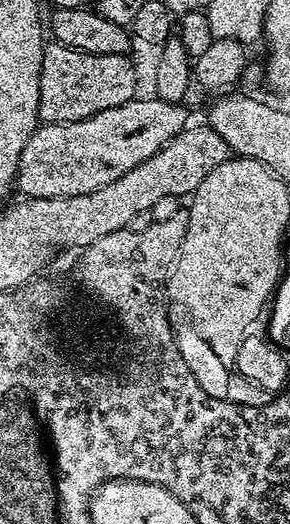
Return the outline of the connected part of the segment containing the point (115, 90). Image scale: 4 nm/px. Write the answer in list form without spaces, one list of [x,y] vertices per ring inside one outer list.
[[[55,42],[42,54],[40,71],[40,120],[46,124],[78,122],[137,99],[136,68],[128,56],[86,54]]]

